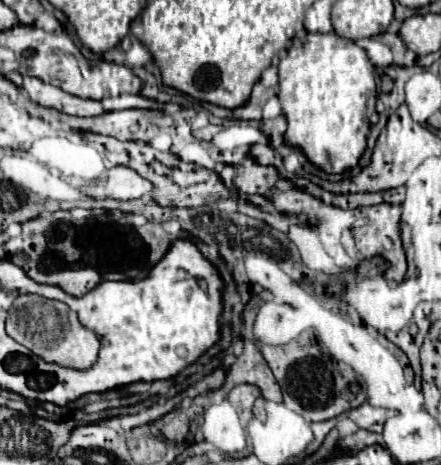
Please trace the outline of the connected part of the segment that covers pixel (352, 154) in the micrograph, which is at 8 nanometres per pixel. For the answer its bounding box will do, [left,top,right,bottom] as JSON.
[279,34,377,174]

